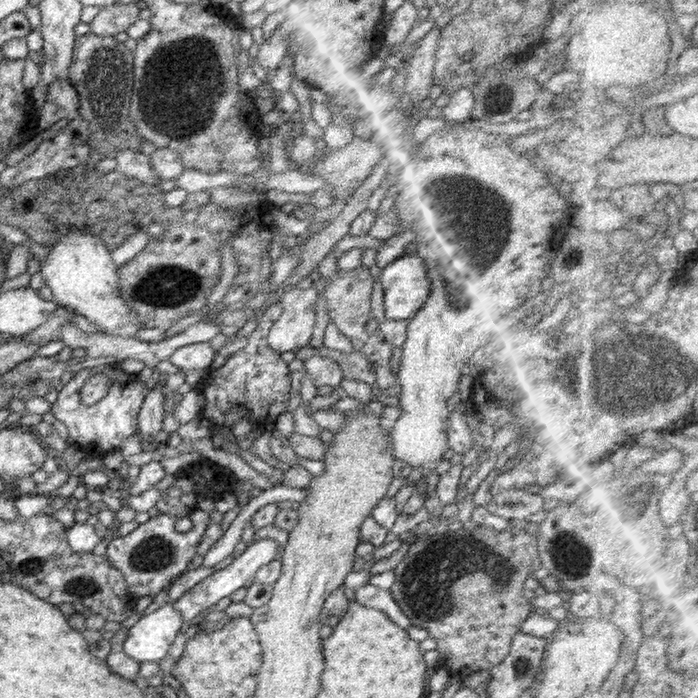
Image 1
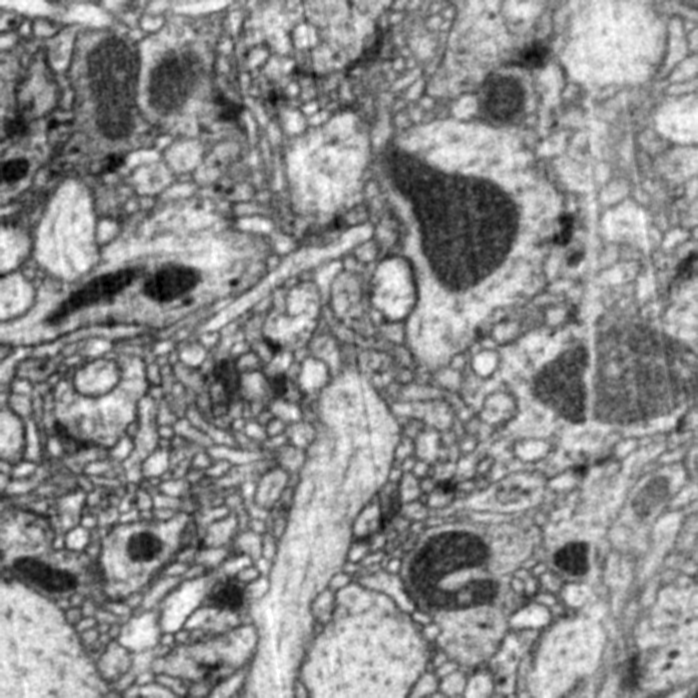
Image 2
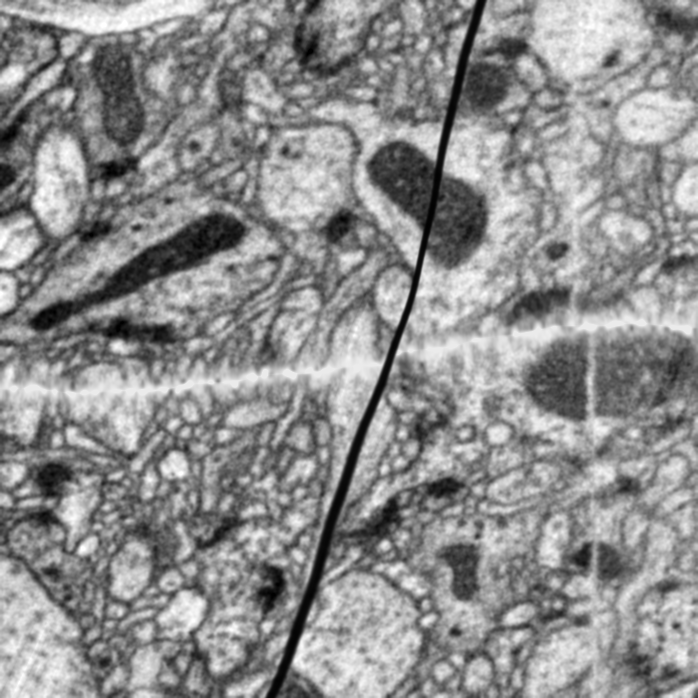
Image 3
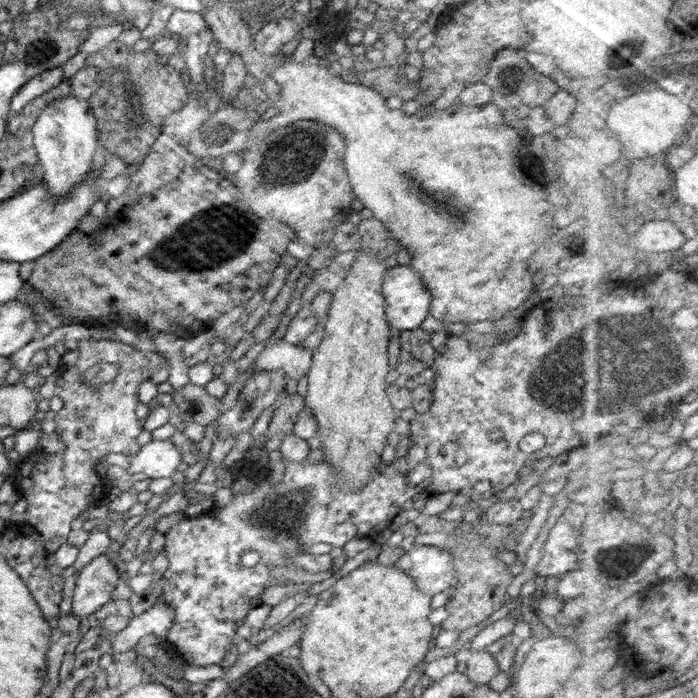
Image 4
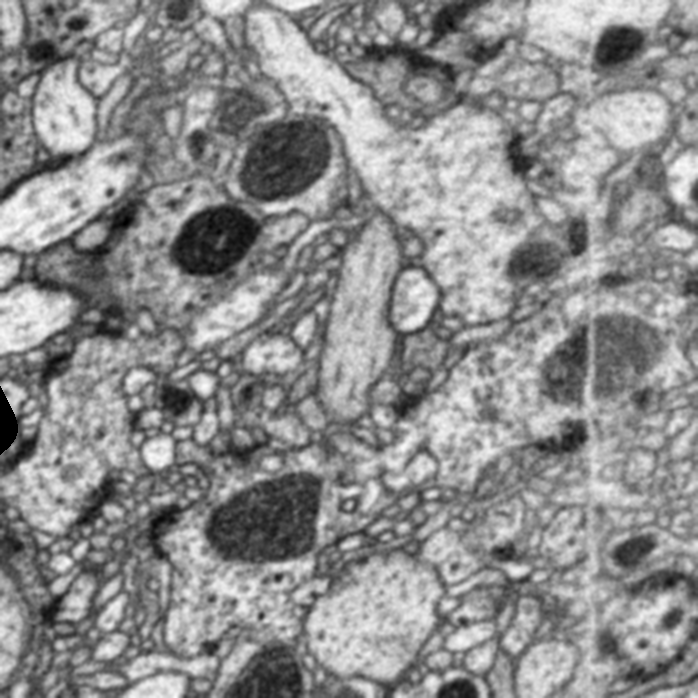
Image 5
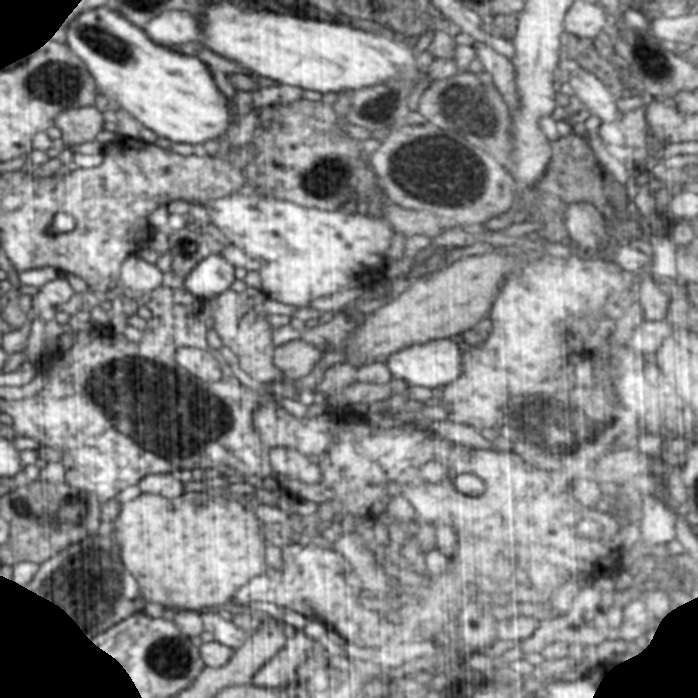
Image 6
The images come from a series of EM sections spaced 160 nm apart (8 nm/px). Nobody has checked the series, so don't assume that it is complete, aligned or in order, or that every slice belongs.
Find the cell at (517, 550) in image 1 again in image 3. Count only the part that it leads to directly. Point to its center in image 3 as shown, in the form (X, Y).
(469, 557)

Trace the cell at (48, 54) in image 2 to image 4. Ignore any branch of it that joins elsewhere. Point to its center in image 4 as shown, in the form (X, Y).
(36, 87)

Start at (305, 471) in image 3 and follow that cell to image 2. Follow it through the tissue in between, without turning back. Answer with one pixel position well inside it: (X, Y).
(271, 487)

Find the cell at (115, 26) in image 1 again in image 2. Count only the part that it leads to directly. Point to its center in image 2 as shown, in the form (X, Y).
(129, 7)

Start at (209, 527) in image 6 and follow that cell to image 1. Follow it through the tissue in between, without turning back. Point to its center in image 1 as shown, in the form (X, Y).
(375, 676)

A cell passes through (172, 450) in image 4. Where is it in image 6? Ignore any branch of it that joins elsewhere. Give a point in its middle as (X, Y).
(139, 276)

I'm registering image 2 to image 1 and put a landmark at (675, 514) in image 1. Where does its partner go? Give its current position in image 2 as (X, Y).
(680, 520)

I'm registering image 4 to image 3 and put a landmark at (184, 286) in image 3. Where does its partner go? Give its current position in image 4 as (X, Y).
(185, 283)

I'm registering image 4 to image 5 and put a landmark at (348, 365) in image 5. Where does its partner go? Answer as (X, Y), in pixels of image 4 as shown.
(348, 365)

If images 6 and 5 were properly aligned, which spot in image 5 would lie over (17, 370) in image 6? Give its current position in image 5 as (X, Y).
(136, 604)

